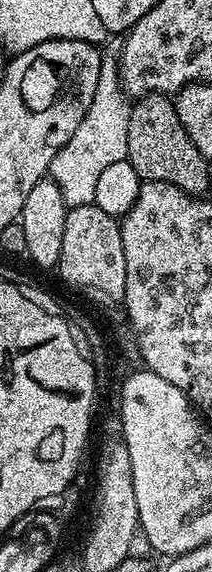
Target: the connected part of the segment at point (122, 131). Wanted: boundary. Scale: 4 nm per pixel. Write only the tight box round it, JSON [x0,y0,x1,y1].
[49,55,129,209]

